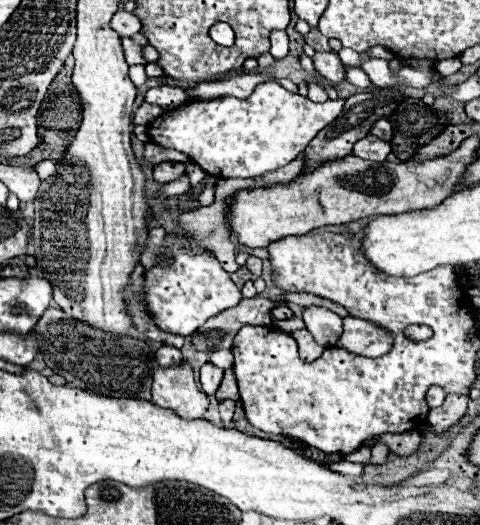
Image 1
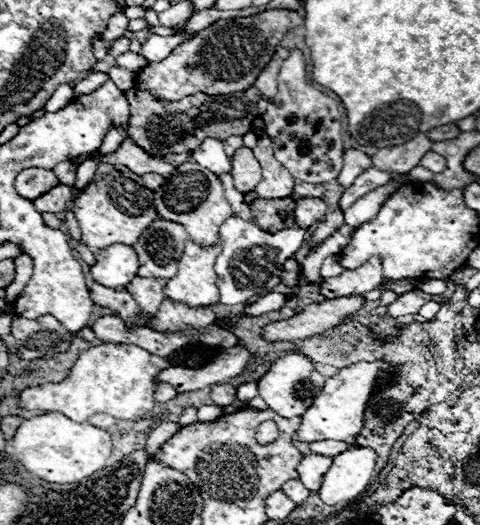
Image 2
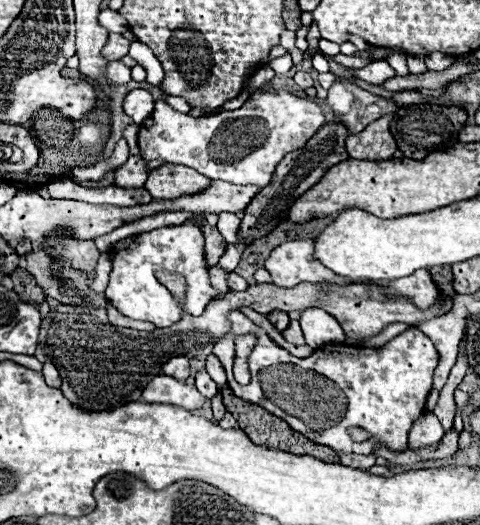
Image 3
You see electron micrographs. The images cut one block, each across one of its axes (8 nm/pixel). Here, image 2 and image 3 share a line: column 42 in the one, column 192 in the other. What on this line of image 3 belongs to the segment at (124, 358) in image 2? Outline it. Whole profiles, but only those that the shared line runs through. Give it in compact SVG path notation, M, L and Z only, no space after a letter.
M156 376L142 392L144 402L156 402L156 404L174 404L182 406L186 410L198 410L204 406L204 396L186 382L178 382L172 376Z

